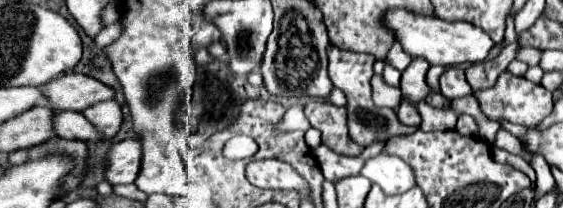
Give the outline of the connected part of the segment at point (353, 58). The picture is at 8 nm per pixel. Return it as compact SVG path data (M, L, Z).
M334 45L328 47L328 75L332 79L332 83L344 91L346 99L348 99L348 129L350 129L350 137L356 143L362 143L362 147L370 145L376 139L388 141L394 135L402 135L402 133L412 133L416 129L412 127L402 127L402 123L398 123L398 117L394 111L386 111L386 109L376 109L370 97L370 79L374 75L374 57L366 55L366 53L354 53L354 51L344 51L338 49Z

